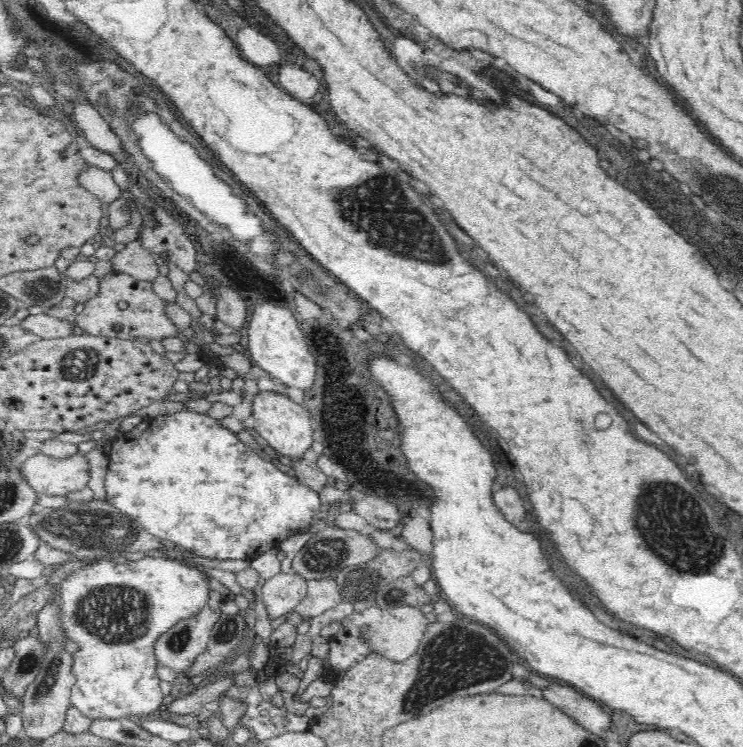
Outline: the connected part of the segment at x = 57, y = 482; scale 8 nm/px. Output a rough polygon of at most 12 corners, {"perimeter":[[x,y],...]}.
{"perimeter":[[76,450],[34,454],[22,461],[38,492],[67,495],[83,489],[90,464]]}

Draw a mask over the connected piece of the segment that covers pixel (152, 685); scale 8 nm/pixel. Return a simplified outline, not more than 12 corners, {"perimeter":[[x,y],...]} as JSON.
{"perimeter":[[180,556],[98,557],[58,582],[70,706],[163,704],[155,644],[209,602]]}

